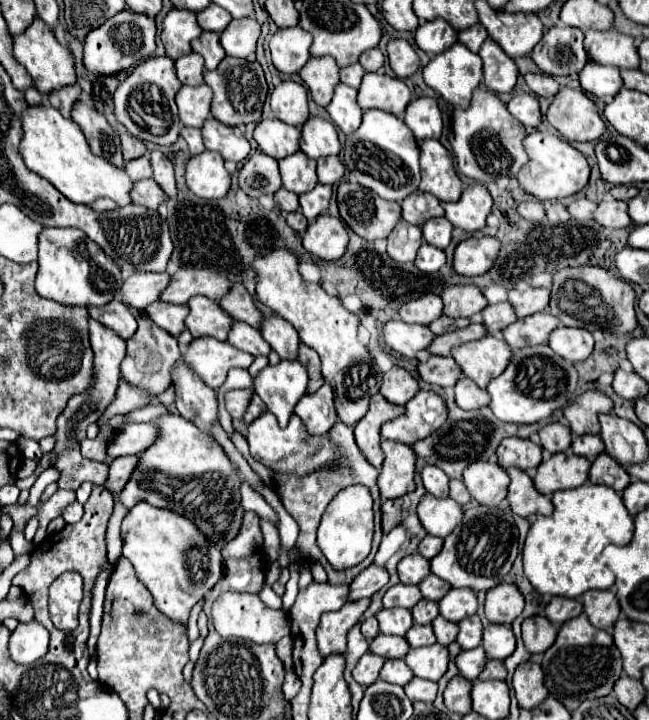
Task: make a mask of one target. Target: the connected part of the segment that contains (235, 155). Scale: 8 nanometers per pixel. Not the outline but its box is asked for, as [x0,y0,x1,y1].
[202,119,250,161]

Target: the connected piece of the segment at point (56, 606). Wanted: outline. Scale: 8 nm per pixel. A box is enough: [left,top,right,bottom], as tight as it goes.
[50,571,84,629]

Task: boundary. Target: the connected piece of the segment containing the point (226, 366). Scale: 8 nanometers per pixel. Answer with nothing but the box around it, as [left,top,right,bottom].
[184,337,254,389]

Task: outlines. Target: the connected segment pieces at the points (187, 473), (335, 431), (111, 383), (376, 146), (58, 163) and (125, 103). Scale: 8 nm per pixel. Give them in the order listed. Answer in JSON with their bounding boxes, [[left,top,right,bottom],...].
[[120,415,242,547],[276,421,382,583],[54,317,126,491],[344,109,420,203],[20,105,134,207],[114,57,182,145]]

